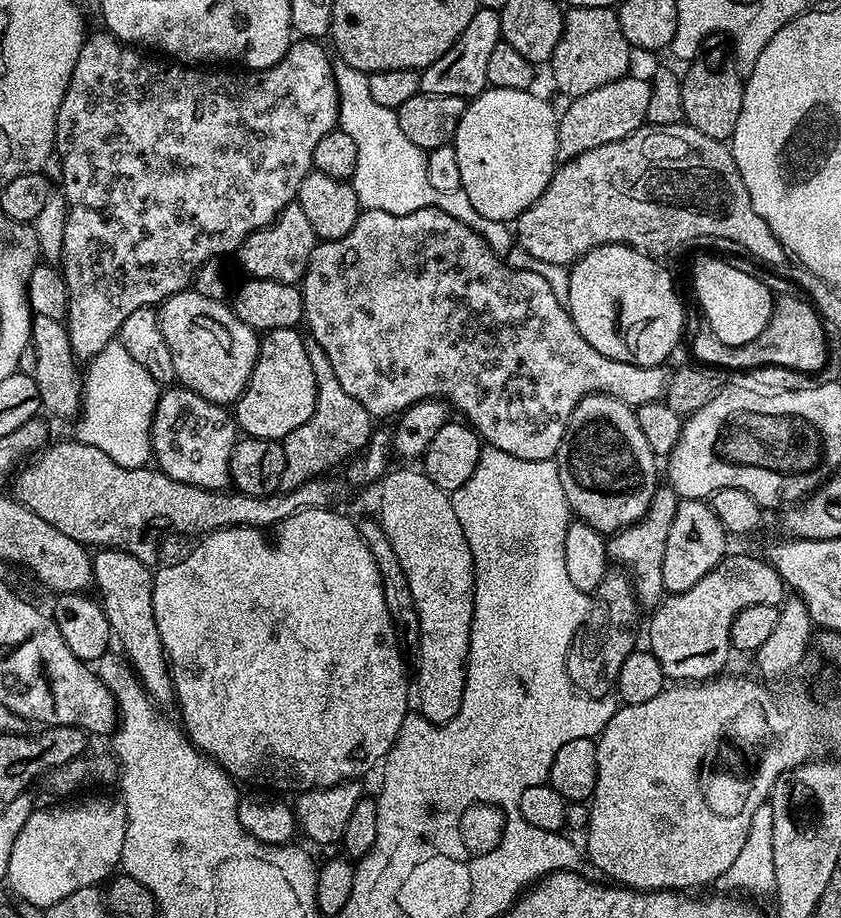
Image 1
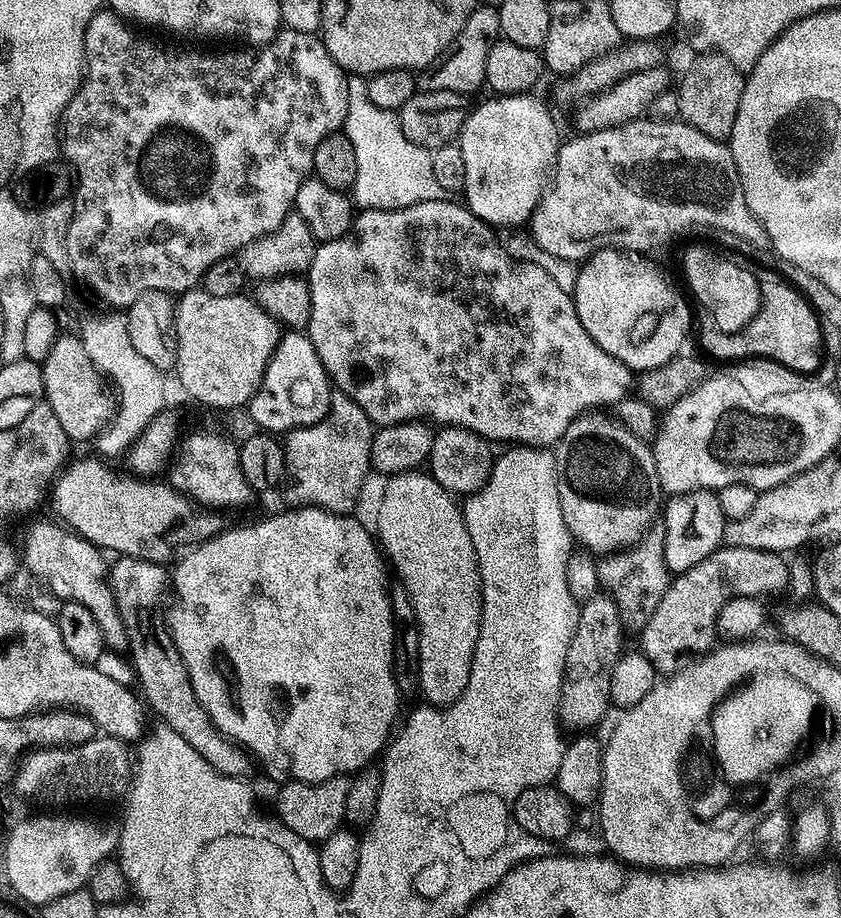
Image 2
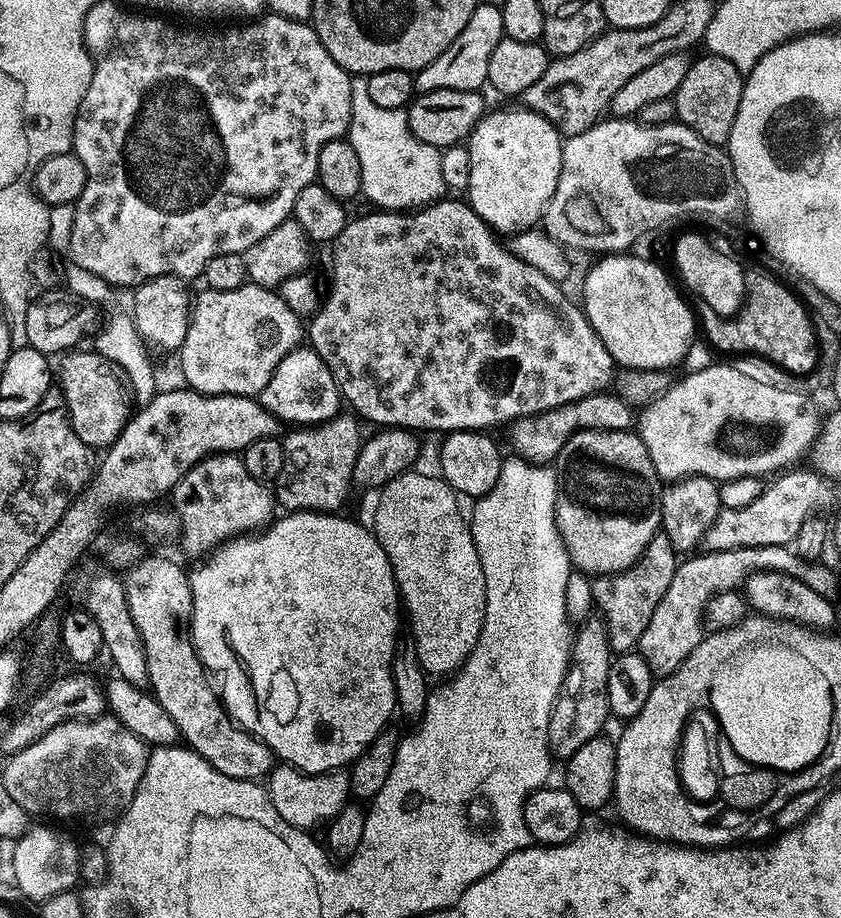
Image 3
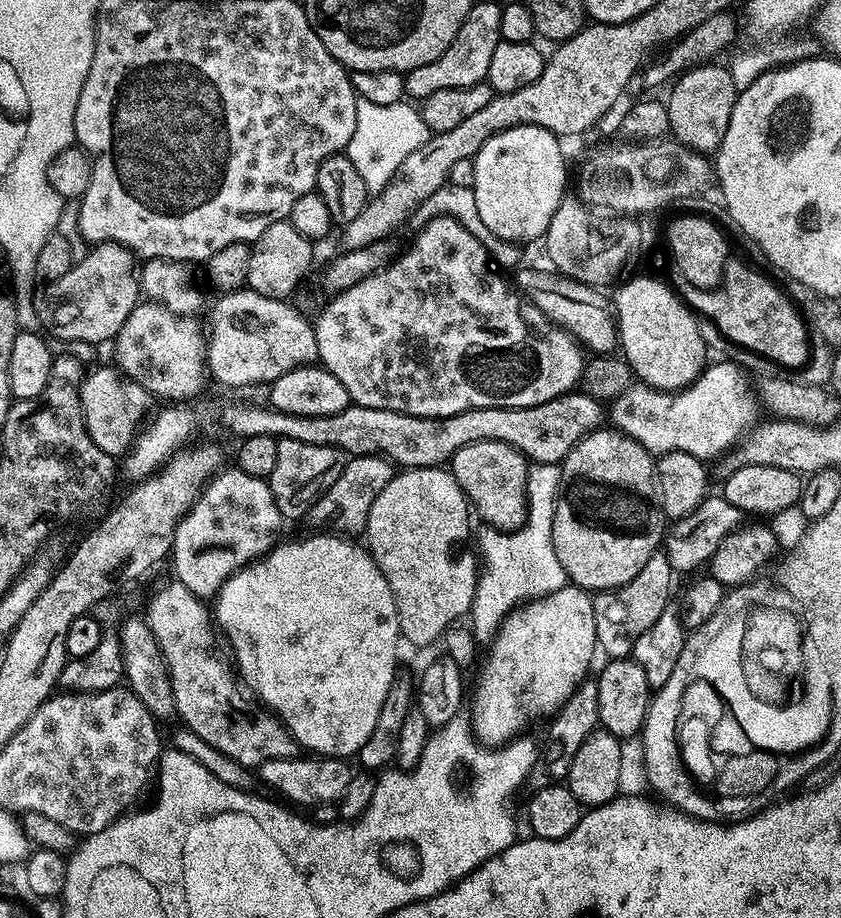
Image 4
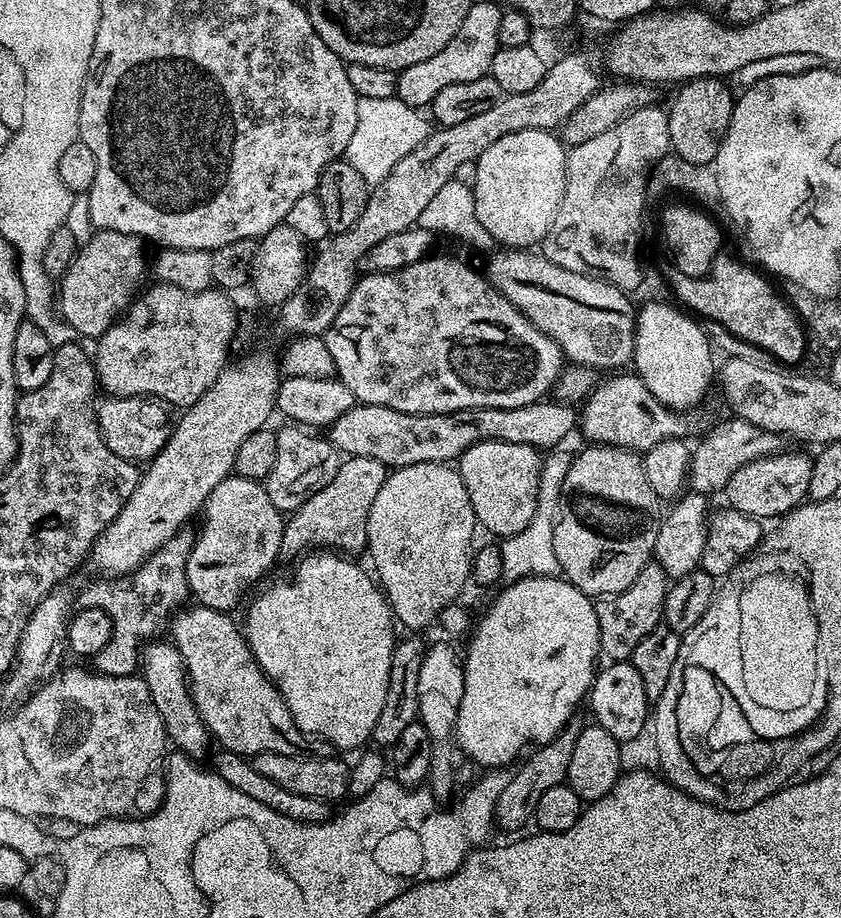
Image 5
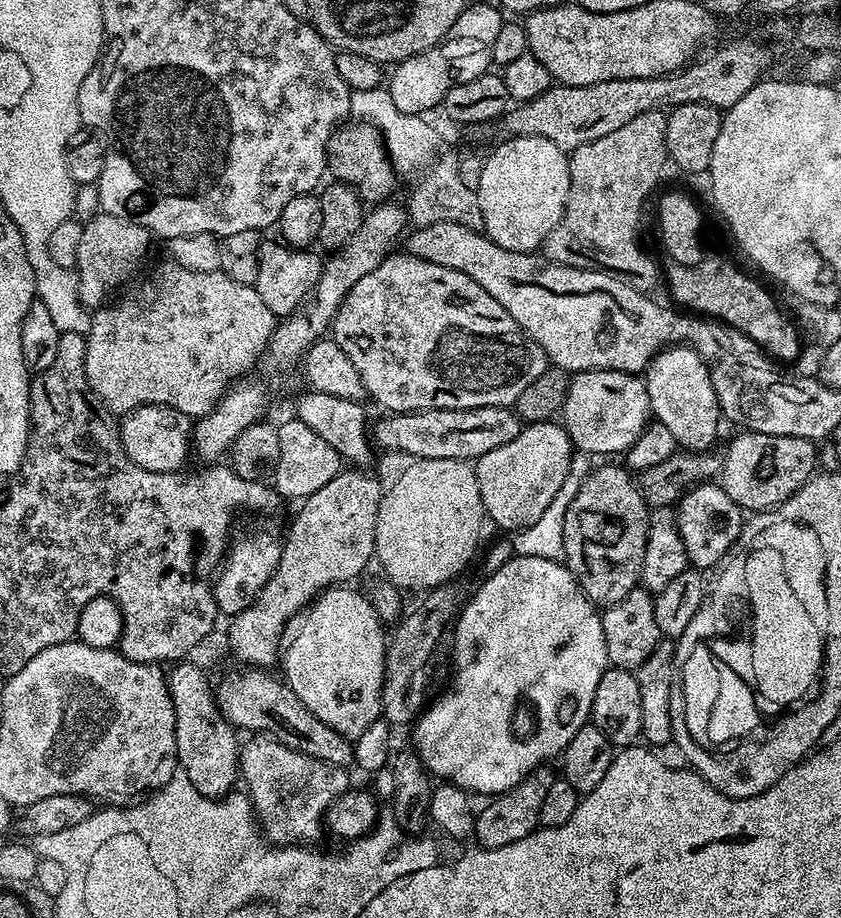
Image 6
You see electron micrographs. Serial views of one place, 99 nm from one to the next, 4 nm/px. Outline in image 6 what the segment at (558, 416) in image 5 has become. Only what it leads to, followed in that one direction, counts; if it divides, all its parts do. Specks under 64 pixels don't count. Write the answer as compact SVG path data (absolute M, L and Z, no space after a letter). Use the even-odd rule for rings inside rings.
M482 406L481 408L427 408L421 412L397 412L395 414L385 415L385 420L375 421L374 424L374 440L377 445L380 444L384 448L389 448L392 452L405 452L408 458L419 458L421 460L462 460L465 462L475 462L482 454L486 454L490 450L498 450L498 446L506 446L506 442L510 442L514 438L518 438L522 421L511 407L505 406Z

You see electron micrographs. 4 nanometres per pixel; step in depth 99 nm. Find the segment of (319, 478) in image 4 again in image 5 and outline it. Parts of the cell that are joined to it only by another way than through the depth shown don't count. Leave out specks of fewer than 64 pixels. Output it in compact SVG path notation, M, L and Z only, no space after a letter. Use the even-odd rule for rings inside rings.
M288 426L292 428L275 429L278 442L278 455L274 461L274 470L270 470L267 480L263 481L264 489L270 494L270 502L281 514L297 512L334 474L338 474L342 463L342 454L323 435L313 434L300 426Z

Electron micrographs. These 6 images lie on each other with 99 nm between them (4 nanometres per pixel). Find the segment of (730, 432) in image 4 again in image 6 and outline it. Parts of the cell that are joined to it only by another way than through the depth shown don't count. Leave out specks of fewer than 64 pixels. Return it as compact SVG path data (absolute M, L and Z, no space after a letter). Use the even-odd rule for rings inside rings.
M595 368L589 372L575 373L568 381L568 389L566 390L566 398L564 399L564 407L562 409L562 423L565 430L568 432L568 437L572 440L573 449L577 453L587 454L589 457L604 456L600 458L608 458L611 452L620 452L620 454L627 453L630 446L634 446L634 442L638 438L638 434L642 434L642 430L650 423L652 416L652 407L650 406L650 398L646 394L646 386L643 379L639 375L631 372L615 372L614 370L606 370L605 368Z

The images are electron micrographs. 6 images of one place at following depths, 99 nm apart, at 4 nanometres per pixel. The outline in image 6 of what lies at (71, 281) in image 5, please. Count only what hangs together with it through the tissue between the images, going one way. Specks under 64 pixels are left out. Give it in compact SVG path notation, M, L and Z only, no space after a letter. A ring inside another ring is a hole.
M99 212L83 221L82 239L78 245L78 262L75 266L80 303L89 310L95 310L109 299L115 288L120 288L140 268L148 256L148 247L154 237L138 222L126 218L114 218L114 214Z

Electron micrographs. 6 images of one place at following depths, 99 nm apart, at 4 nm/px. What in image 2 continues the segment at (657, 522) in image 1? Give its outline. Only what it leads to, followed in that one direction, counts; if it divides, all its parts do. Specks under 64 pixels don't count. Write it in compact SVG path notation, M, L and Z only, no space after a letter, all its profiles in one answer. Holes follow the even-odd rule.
M663 527L649 528L631 548L601 555L596 560L596 569L603 595L610 597L614 606L618 606L618 618L625 633L638 634L646 622L650 622L654 610L658 610L658 602L662 602L662 594L666 594L668 589L670 573L664 557Z

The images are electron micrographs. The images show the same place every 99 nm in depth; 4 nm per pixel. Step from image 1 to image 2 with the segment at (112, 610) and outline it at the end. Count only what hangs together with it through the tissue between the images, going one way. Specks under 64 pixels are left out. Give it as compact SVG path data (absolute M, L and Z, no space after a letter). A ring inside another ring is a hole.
M121 555L117 564L110 568L110 583L114 590L114 598L118 606L118 614L122 614L122 622L128 635L128 652L130 663L136 672L135 683L140 684L139 691L152 708L161 716L163 723L174 734L182 734L214 770L223 776L247 777L248 771L254 768L254 760L241 745L222 735L206 714L202 702L194 694L194 686L190 686L190 674L182 662L182 658L172 641L166 616L160 613L160 603L164 600L164 591L170 588L170 572L163 563L155 564L149 560L139 560L133 556Z

